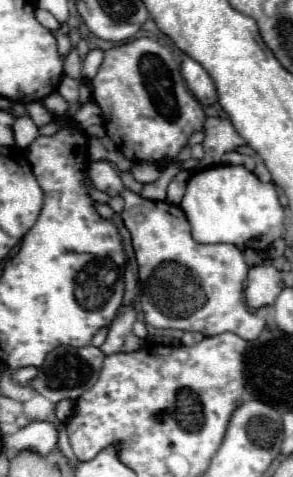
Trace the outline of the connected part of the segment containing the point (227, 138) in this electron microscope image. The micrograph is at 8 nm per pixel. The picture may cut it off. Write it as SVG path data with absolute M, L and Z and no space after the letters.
M208 117L206 125L204 125L204 131L206 131L204 165L208 165L208 167L218 165L226 151L234 151L236 147L244 145L244 139L236 133L230 119Z

